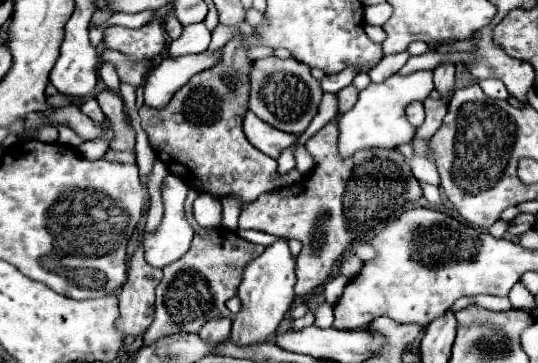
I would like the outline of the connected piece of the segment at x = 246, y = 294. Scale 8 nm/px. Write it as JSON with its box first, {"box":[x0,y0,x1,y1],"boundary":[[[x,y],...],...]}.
{"box":[230,239,296,346],"boundary":[[[276,239],[266,251],[246,265],[242,283],[238,287],[238,297],[242,299],[242,309],[234,315],[230,340],[240,346],[247,346],[267,341],[278,329],[284,313],[292,307],[294,301],[294,283],[296,283],[296,259],[290,253],[286,239]]]}

